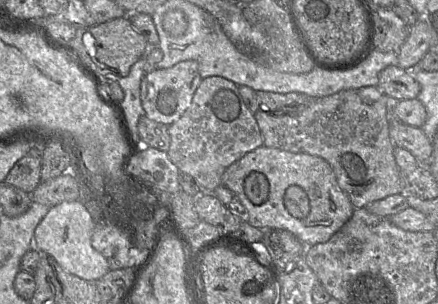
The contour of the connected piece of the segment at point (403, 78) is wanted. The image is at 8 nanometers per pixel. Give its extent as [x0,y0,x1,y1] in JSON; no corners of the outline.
[377,65,421,102]

